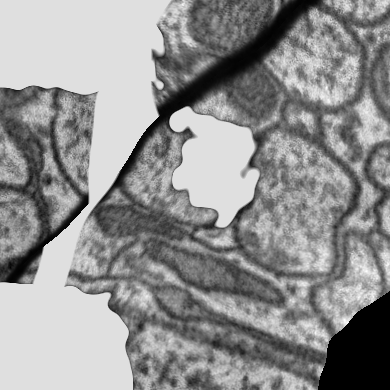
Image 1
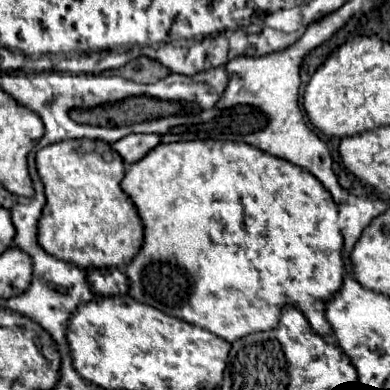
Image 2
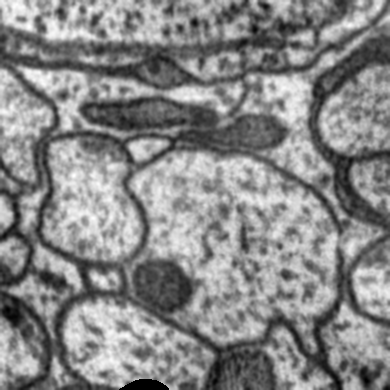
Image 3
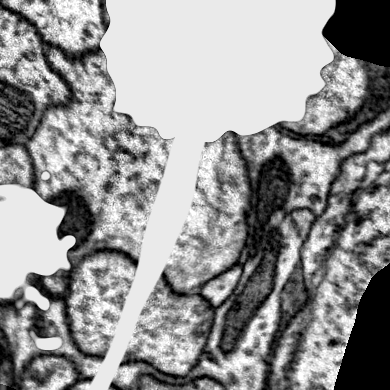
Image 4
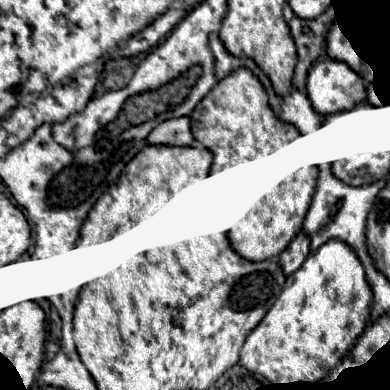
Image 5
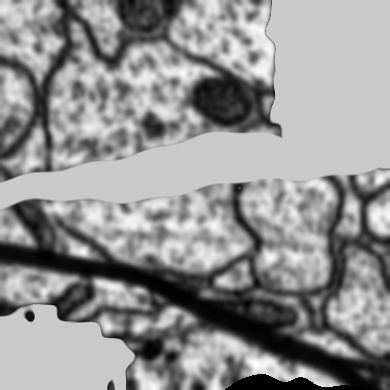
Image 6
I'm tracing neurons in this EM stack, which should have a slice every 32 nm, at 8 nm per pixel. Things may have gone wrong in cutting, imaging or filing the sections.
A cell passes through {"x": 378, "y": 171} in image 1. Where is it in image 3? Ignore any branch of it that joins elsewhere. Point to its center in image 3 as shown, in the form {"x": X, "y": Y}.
{"x": 2, "y": 259}

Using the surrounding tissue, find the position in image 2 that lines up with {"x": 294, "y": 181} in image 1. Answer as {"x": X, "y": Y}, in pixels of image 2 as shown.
{"x": 89, "y": 223}

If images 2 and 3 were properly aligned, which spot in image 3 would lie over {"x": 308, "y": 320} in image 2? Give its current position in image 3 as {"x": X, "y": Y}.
{"x": 297, "y": 337}

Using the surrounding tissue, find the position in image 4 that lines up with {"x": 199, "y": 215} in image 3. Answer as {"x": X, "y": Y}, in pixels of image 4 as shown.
{"x": 145, "y": 207}

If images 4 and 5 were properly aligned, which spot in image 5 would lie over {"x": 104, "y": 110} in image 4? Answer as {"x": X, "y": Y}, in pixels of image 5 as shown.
{"x": 165, "y": 373}

